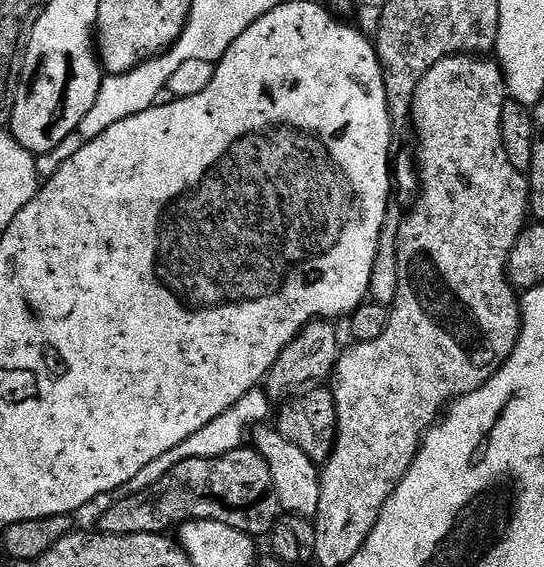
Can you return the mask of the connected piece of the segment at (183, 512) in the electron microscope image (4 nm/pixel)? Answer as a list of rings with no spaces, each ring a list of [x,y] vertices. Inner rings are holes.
[[[240,448],[225,456],[202,458],[201,460],[185,460],[177,464],[161,480],[157,480],[149,488],[129,496],[125,500],[117,500],[108,505],[108,510],[99,518],[98,533],[113,536],[129,536],[130,534],[167,534],[172,528],[178,528],[184,522],[200,522],[213,520],[221,524],[229,524],[229,528],[237,528],[252,536],[270,535],[275,522],[281,516],[279,497],[275,491],[273,472],[267,461],[254,448]]]

